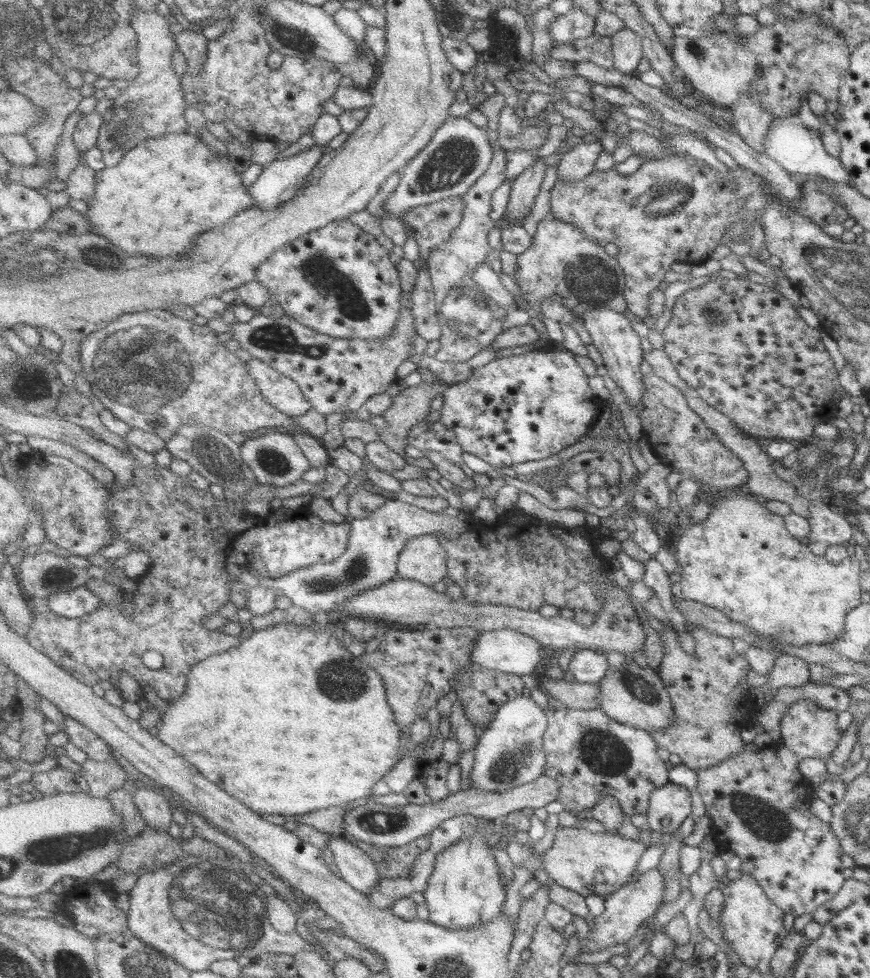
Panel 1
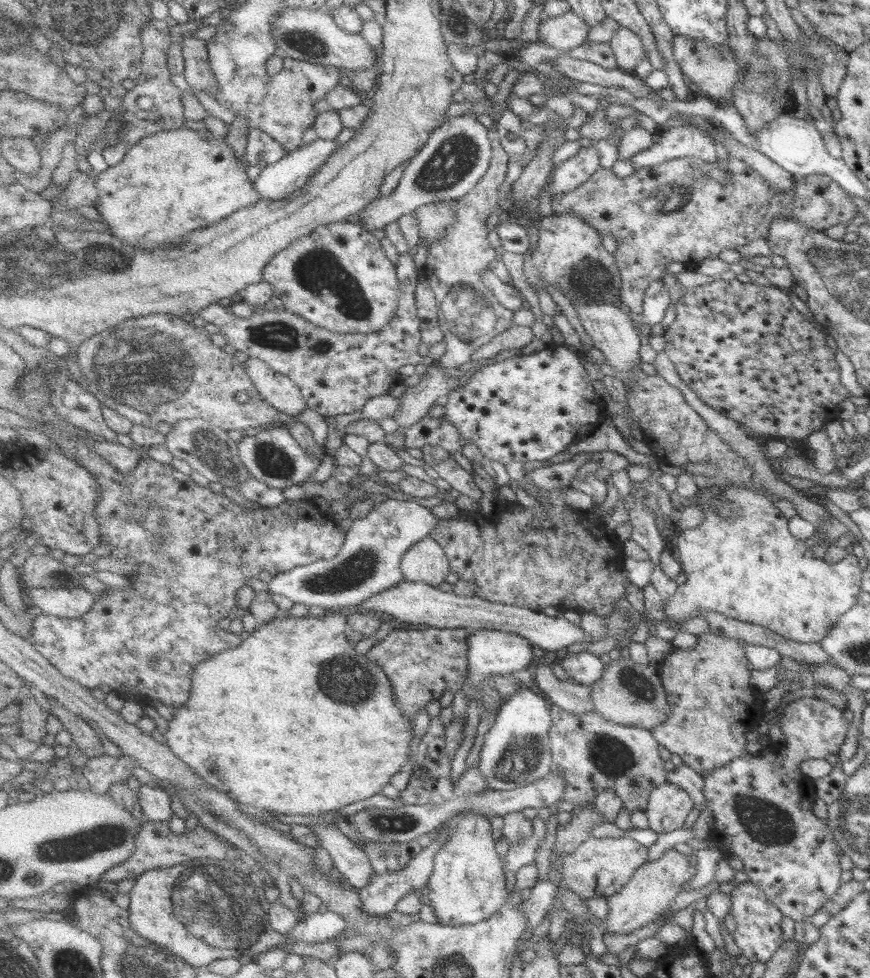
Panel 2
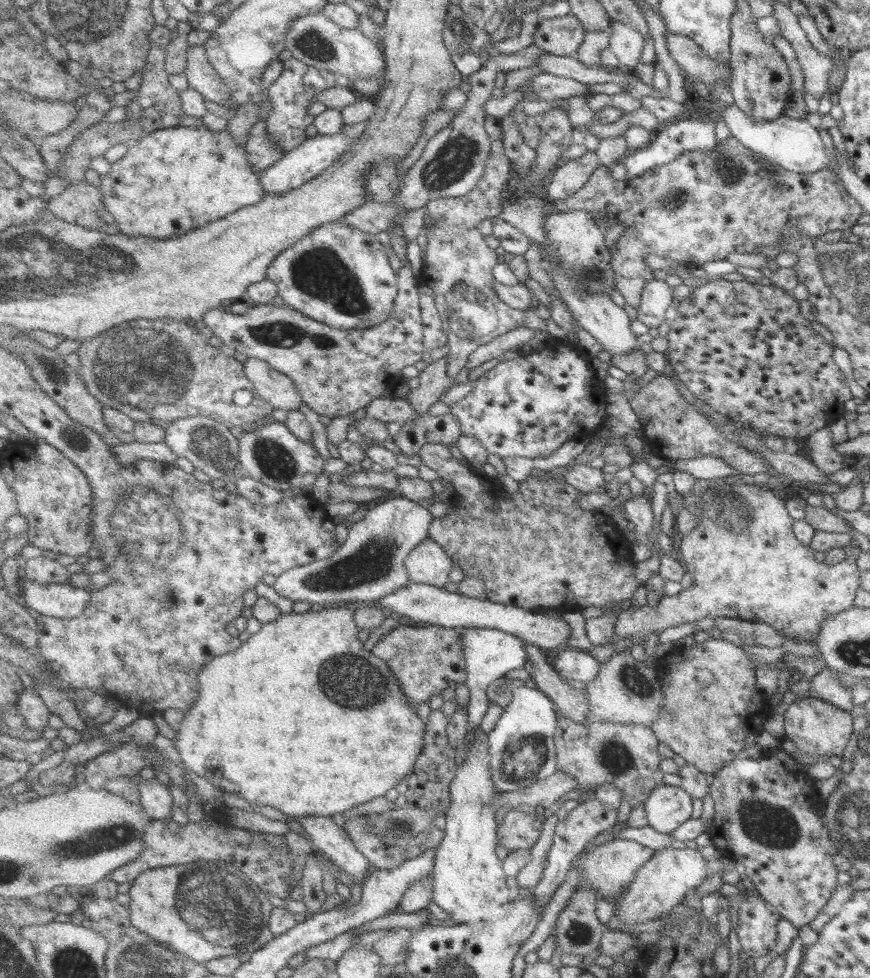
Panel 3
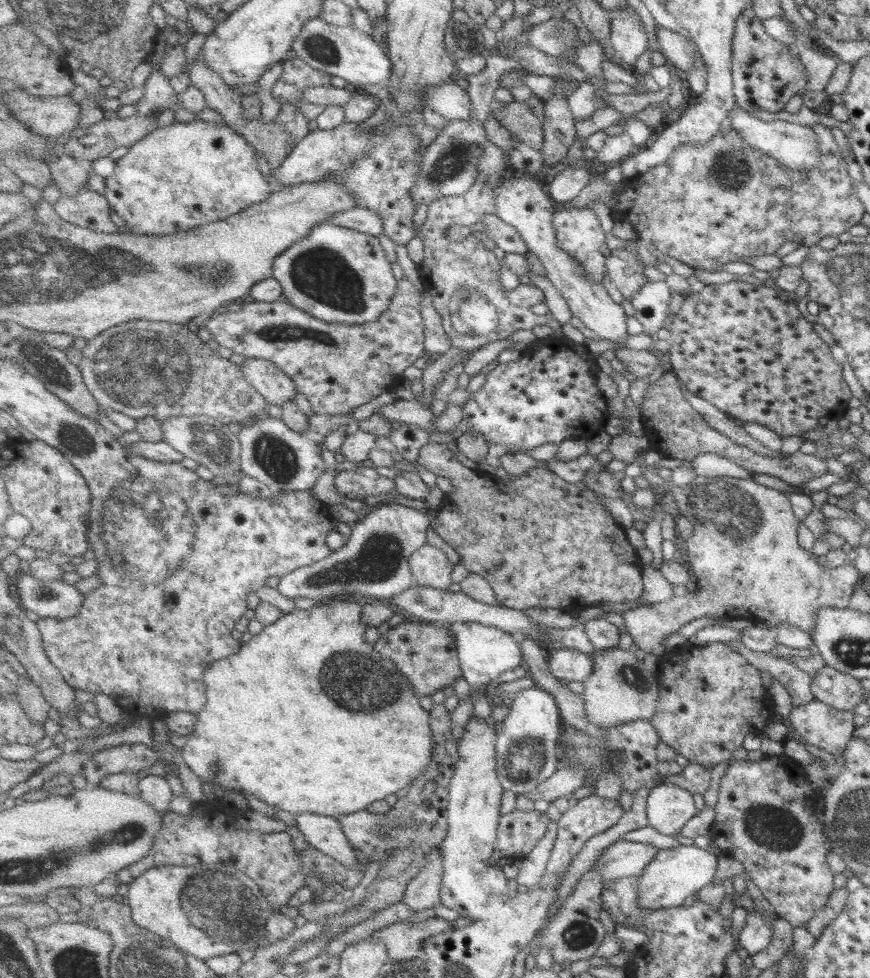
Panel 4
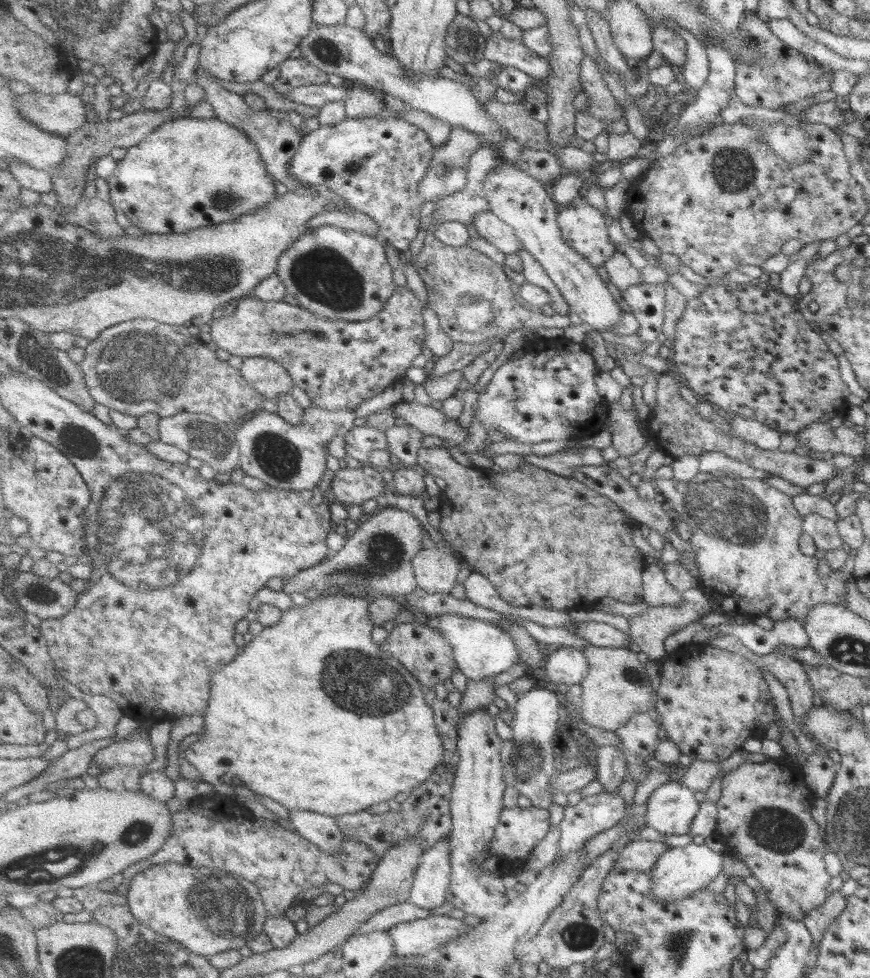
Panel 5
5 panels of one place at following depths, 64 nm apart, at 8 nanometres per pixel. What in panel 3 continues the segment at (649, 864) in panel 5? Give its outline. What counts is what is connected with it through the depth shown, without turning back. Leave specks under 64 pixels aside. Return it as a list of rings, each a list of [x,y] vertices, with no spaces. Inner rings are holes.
[[[614,839],[603,844],[589,845],[589,848],[575,859],[573,868],[580,870],[582,881],[581,888],[591,888],[597,890],[600,898],[610,900],[624,892],[628,886],[632,885],[638,877],[638,873],[645,864],[655,855],[657,850],[644,846],[640,842],[628,839]]]

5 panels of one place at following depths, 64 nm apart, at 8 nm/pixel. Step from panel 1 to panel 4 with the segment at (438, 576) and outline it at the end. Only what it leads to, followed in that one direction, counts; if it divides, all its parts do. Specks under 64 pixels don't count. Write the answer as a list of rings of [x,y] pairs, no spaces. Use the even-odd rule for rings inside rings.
[[[427,543],[414,553],[410,564],[417,584],[421,586],[450,591],[450,586],[454,584],[453,574],[457,564],[438,546]]]

